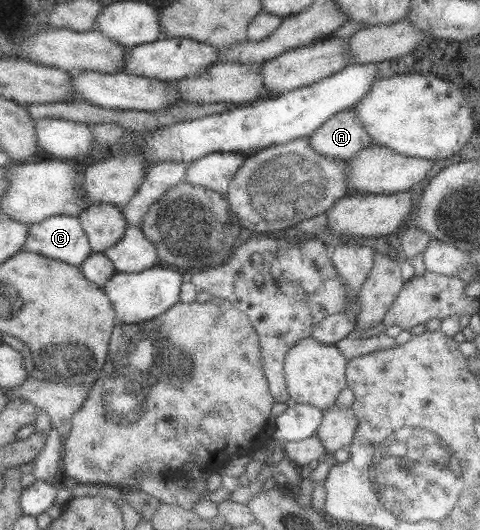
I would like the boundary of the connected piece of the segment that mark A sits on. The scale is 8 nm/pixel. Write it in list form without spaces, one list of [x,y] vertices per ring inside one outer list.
[[[353,107],[334,113],[325,123],[322,123],[311,135],[307,137],[310,146],[320,155],[342,160],[351,159],[357,155],[361,148],[371,146],[372,139],[366,133],[362,123],[357,119],[358,115],[354,112]]]

